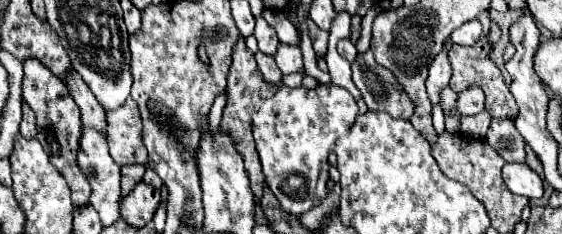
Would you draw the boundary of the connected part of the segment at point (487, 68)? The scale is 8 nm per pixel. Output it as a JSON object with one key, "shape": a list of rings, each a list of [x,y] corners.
{"shape":[[[482,37],[476,45],[470,45],[470,47],[462,47],[462,45],[454,45],[450,43],[448,45],[448,61],[452,65],[452,79],[450,79],[450,89],[452,91],[464,91],[466,87],[480,87],[486,95],[486,111],[492,115],[492,117],[500,117],[500,119],[514,119],[516,113],[518,113],[518,107],[516,107],[516,101],[514,97],[510,95],[508,91],[508,85],[504,83],[504,77],[500,73],[500,69],[490,61],[488,57],[488,51],[490,51],[490,43],[486,37]]]}

